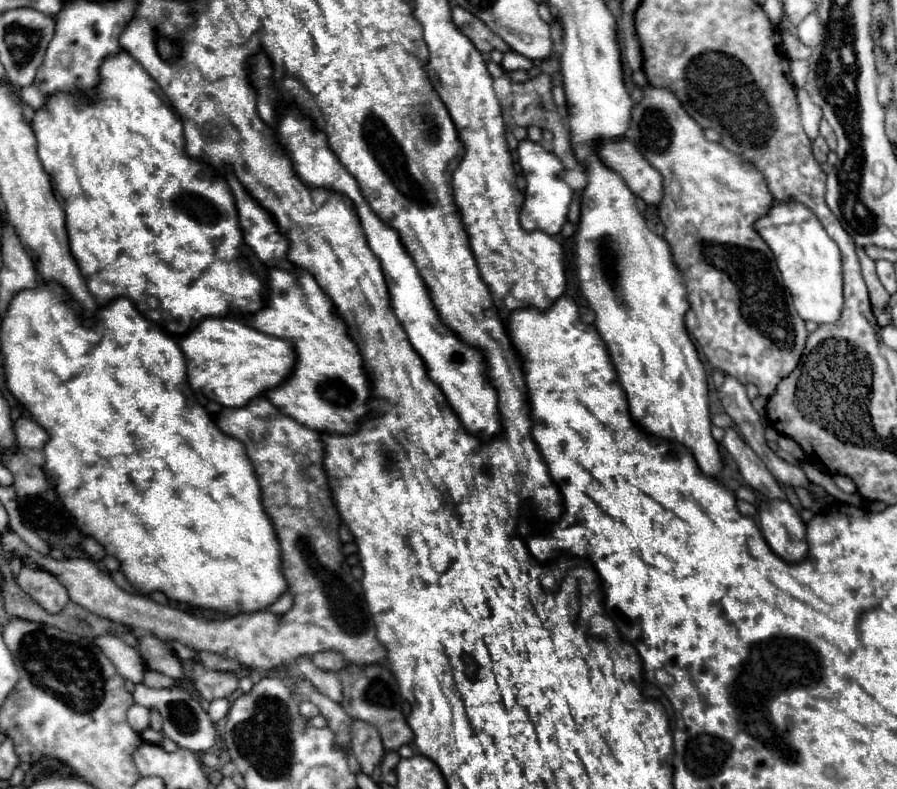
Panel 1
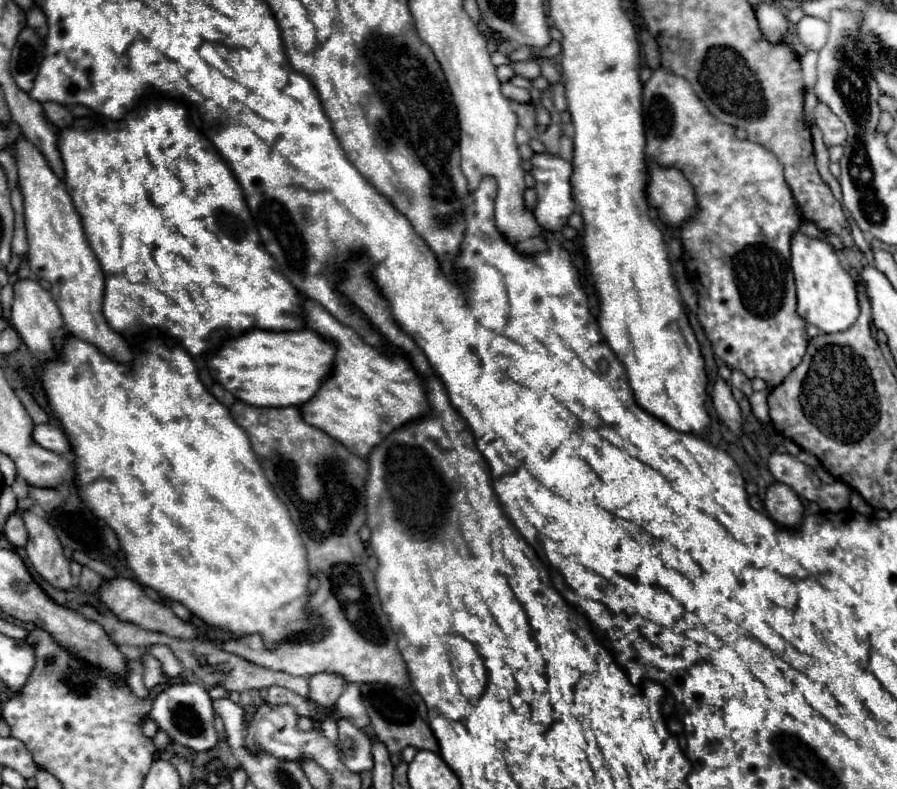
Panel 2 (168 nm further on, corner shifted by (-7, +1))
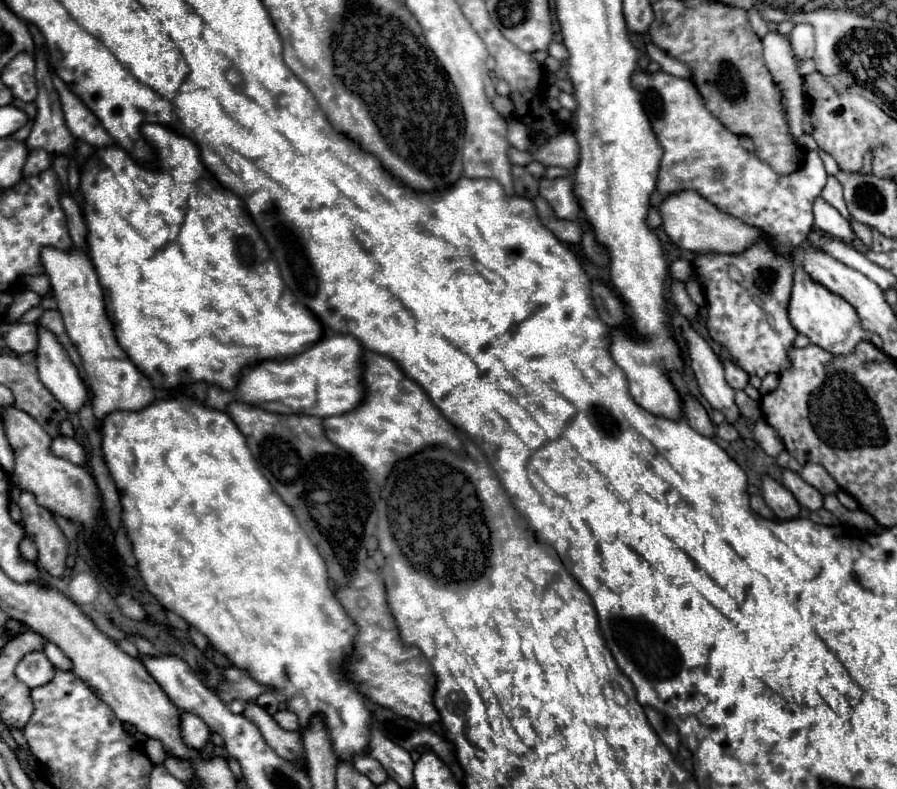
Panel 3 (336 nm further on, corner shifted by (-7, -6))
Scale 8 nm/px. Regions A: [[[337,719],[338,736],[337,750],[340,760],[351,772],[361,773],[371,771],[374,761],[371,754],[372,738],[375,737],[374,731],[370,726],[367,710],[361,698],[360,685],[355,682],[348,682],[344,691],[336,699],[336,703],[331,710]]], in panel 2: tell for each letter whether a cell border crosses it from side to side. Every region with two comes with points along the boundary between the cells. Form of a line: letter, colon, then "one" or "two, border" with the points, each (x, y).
A: two, border (338, 718), (349, 719), (371, 738)

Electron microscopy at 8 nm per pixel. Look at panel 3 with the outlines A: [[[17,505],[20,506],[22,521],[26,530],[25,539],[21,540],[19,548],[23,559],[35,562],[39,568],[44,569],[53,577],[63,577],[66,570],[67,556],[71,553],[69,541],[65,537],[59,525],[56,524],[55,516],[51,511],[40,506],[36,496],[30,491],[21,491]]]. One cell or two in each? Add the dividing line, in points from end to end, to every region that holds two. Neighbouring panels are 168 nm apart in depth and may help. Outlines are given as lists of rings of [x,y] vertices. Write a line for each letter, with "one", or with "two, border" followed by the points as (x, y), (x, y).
A: two, border (26, 536), (35, 544), (36, 562)

